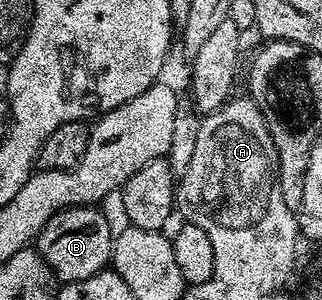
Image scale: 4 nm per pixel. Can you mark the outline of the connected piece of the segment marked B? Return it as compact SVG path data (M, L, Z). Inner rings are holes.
M95 206L82 208L62 208L39 231L37 251L49 265L56 281L72 284L85 278L93 278L93 274L104 271L111 264L113 247L113 231L107 216Z

